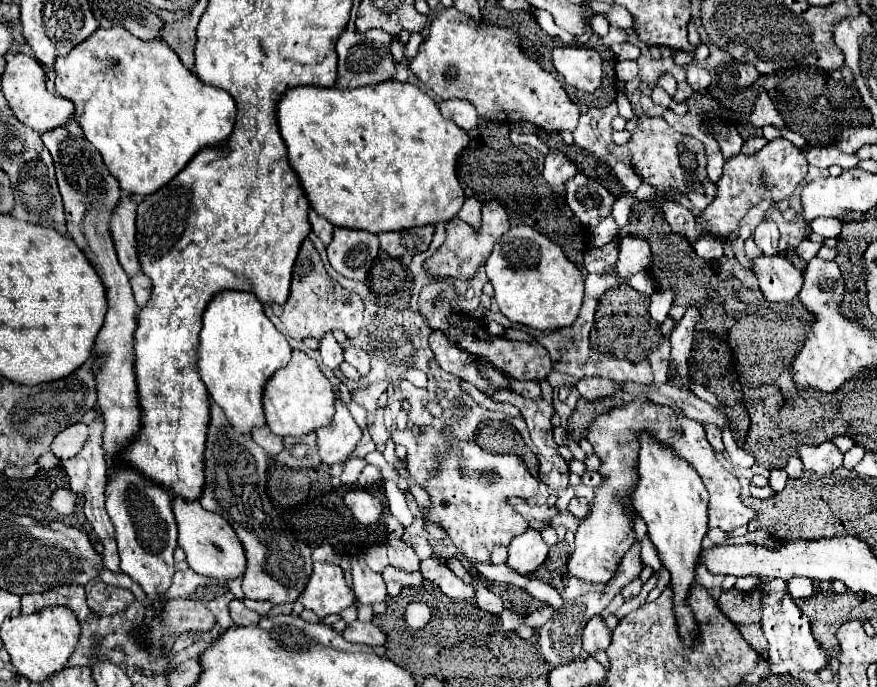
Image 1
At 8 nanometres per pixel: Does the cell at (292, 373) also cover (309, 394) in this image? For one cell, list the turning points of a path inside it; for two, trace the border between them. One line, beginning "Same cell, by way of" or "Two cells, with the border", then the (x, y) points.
Same cell, by way of (299, 388)

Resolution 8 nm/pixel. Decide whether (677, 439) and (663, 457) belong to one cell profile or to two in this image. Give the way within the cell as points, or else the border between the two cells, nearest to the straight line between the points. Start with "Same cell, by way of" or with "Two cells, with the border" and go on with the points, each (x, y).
Two cells, with the border (647, 434), (653, 437), (654, 441), (659, 442), (661, 446), (673, 449), (673, 452), (679, 458), (685, 459), (685, 462), (692, 466)

